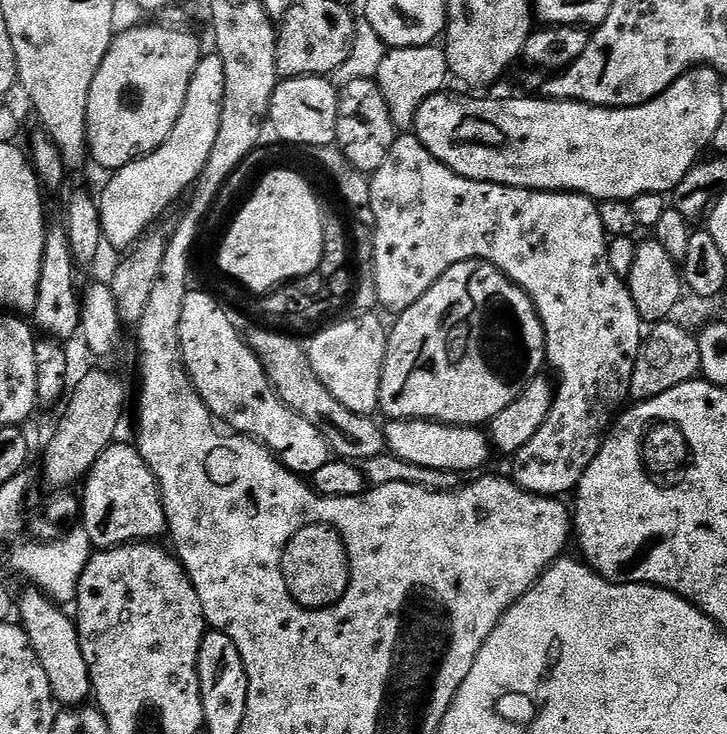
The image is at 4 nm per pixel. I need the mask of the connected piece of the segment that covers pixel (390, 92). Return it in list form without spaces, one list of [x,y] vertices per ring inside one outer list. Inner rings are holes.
[[[427,44],[409,48],[389,48],[374,79],[382,90],[382,96],[386,98],[386,106],[390,106],[390,118],[394,126],[397,130],[408,130],[416,123],[418,106],[422,106],[426,98],[445,91],[447,84],[444,83],[450,80],[450,73],[443,47]]]

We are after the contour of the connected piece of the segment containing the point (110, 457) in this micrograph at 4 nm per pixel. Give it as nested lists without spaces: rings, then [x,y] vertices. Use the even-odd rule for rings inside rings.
[[[114,442],[94,462],[82,481],[82,527],[93,549],[117,548],[123,544],[152,542],[164,536],[168,519],[160,497],[160,487],[139,448],[131,443]]]

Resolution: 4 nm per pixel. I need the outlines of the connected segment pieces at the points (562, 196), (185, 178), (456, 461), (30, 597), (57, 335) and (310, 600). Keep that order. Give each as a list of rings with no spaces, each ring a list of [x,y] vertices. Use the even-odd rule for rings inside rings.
[[[415,134],[397,135],[394,146],[390,146],[390,154],[386,154],[386,162],[382,162],[382,166],[378,166],[378,170],[371,173],[370,181],[368,205],[373,208],[374,214],[370,271],[373,274],[374,286],[377,288],[377,305],[380,308],[389,308],[392,314],[405,312],[410,306],[414,306],[414,302],[418,302],[418,298],[422,298],[422,294],[426,294],[426,290],[430,290],[430,286],[434,286],[434,282],[438,282],[438,278],[442,278],[442,274],[446,274],[446,270],[450,270],[450,266],[458,266],[458,262],[467,260],[484,260],[487,264],[492,264],[498,270],[502,270],[502,274],[511,278],[534,302],[538,310],[538,318],[546,334],[546,364],[549,369],[553,368],[560,375],[560,384],[558,380],[555,385],[556,397],[550,406],[550,414],[546,414],[546,422],[542,422],[538,434],[534,434],[534,438],[530,438],[530,442],[526,442],[526,446],[522,446],[522,450],[518,450],[511,461],[513,464],[510,476],[519,488],[524,488],[536,496],[560,498],[565,495],[563,492],[571,493],[579,486],[582,474],[586,474],[590,462],[594,462],[594,458],[600,453],[605,436],[609,435],[614,421],[629,403],[630,378],[634,378],[634,362],[638,358],[642,343],[642,331],[640,332],[642,321],[634,306],[634,298],[630,294],[627,283],[621,276],[614,274],[614,270],[610,270],[610,258],[608,257],[610,237],[608,231],[602,226],[599,203],[590,199],[589,196],[581,196],[579,192],[535,192],[529,188],[511,188],[501,184],[467,180],[454,170],[450,170],[450,166],[438,162],[438,158],[434,158],[434,154],[430,154],[426,146],[422,146],[422,142]]]
[[[215,54],[201,55],[198,66],[194,70],[194,78],[190,78],[190,90],[186,90],[186,102],[182,106],[182,114],[174,126],[174,130],[149,156],[130,162],[126,166],[115,169],[104,188],[104,193],[98,196],[100,217],[104,239],[109,245],[126,250],[145,232],[157,223],[156,220],[180,195],[187,193],[200,179],[206,166],[206,158],[210,158],[210,150],[214,150],[214,142],[218,139],[218,122],[222,122],[222,98],[226,94],[226,70],[222,70],[222,58]]]
[[[388,420],[383,425],[384,442],[389,453],[395,459],[426,466],[430,470],[476,474],[488,464],[488,459],[494,456],[492,441],[487,431],[467,424],[443,424],[437,420]]]
[[[28,586],[18,596],[18,623],[28,635],[30,646],[42,662],[42,670],[46,670],[46,678],[50,682],[52,696],[60,706],[80,706],[84,699],[92,696],[92,679],[86,666],[86,658],[82,654],[80,635],[76,629],[75,619],[63,612],[61,605],[51,599],[37,587]]]
[[[56,222],[56,224],[49,223],[47,225],[48,233],[46,234],[46,246],[42,250],[42,274],[38,278],[38,298],[36,299],[36,306],[34,309],[34,317],[36,316],[36,320],[34,319],[34,324],[37,329],[41,333],[42,331],[45,332],[46,335],[45,337],[51,338],[53,341],[56,342],[65,342],[64,340],[68,340],[71,338],[73,335],[74,337],[79,333],[80,331],[80,306],[82,303],[81,297],[78,295],[78,288],[76,292],[76,272],[78,273],[78,268],[77,268],[77,262],[75,259],[72,257],[72,251],[70,250],[70,238],[68,237],[68,232],[66,229],[64,229],[63,223]]]
[[[308,524],[291,536],[282,554],[282,576],[287,592],[304,609],[324,609],[338,603],[349,588],[348,548],[333,526]]]

